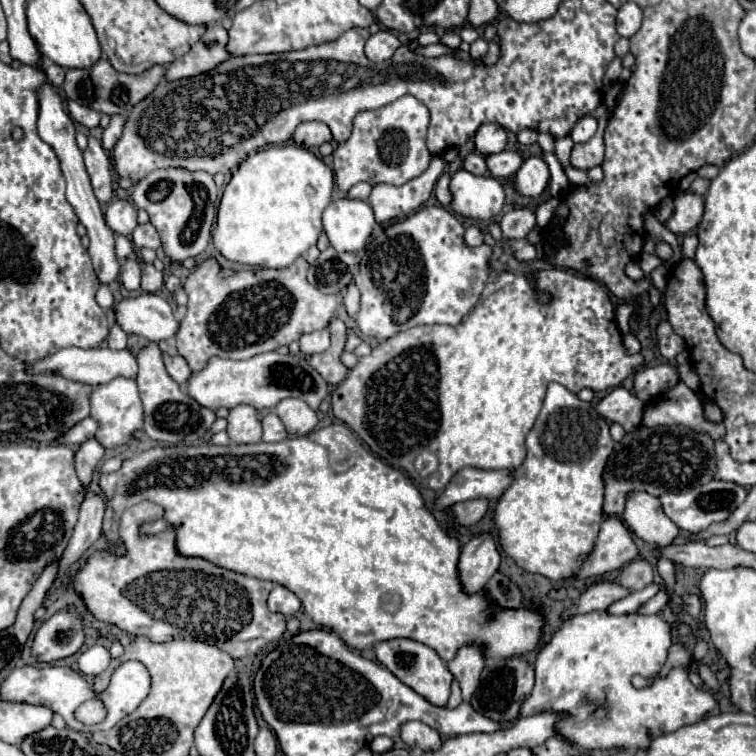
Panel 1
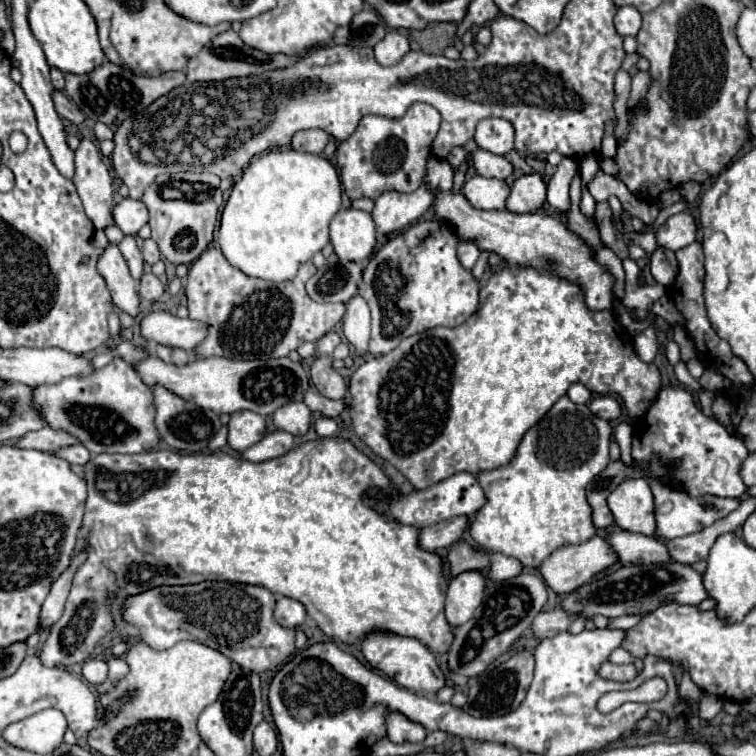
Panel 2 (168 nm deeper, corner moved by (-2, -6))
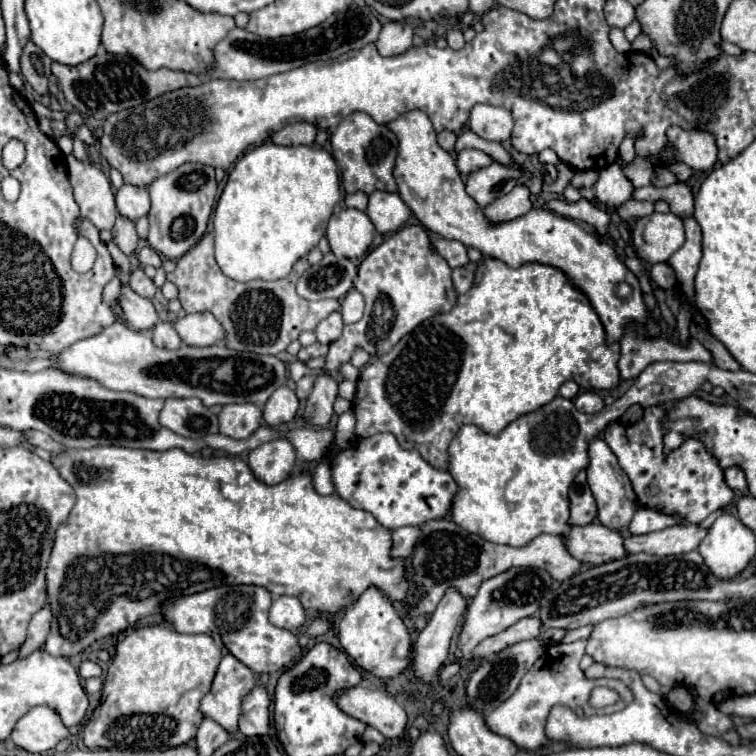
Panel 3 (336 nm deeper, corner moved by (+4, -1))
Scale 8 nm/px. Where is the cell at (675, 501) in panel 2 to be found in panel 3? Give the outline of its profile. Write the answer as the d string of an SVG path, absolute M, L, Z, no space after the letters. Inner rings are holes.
M639 508L629 524L629 532L631 534L649 534L649 532L657 532L669 526L679 524L679 516L665 516L657 510L649 510L649 508Z

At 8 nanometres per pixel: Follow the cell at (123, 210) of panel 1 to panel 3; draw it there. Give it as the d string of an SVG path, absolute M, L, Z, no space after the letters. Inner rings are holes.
M125 184L117 190L115 202L117 202L119 214L129 218L129 220L137 220L141 216L147 216L147 212L149 212L149 192L147 192L147 188Z

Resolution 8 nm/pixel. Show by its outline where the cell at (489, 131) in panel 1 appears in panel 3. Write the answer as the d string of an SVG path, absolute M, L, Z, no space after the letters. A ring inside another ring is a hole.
M477 104L469 116L469 128L485 140L505 142L513 130L513 116L505 108Z

